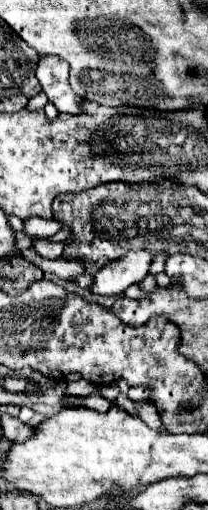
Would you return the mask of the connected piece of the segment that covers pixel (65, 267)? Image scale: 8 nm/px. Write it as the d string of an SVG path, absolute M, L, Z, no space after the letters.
M28 249L26 251L26 261L38 265L42 271L50 271L50 273L56 273L58 277L62 279L72 279L80 273L84 273L84 267L80 261L66 261L66 259L56 259L56 261L50 261L50 259L44 259L40 257L34 249Z

